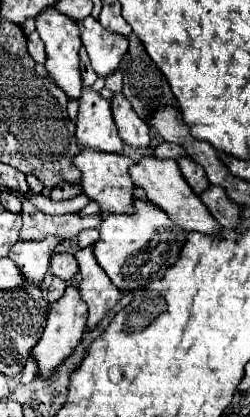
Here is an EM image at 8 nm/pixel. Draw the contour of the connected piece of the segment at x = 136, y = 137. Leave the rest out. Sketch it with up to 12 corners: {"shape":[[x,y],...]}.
{"shape":[[121,92],[111,108],[123,142],[149,146],[149,126]]}

